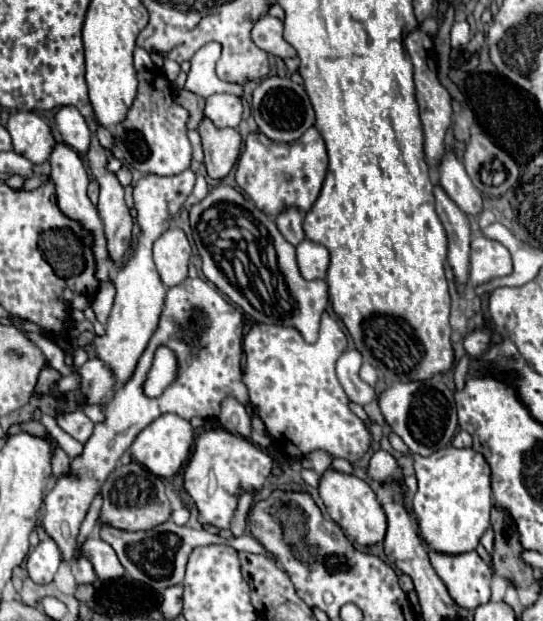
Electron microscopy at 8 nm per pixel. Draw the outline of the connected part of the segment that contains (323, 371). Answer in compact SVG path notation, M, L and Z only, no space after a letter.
M327 311L321 317L317 343L305 343L295 327L265 323L255 323L243 339L247 363L243 383L249 389L249 399L275 445L287 449L295 459L323 449L333 457L355 463L369 451L371 433L349 409L349 399L345 399L345 391L341 391L335 375L335 363L345 349L347 335Z

